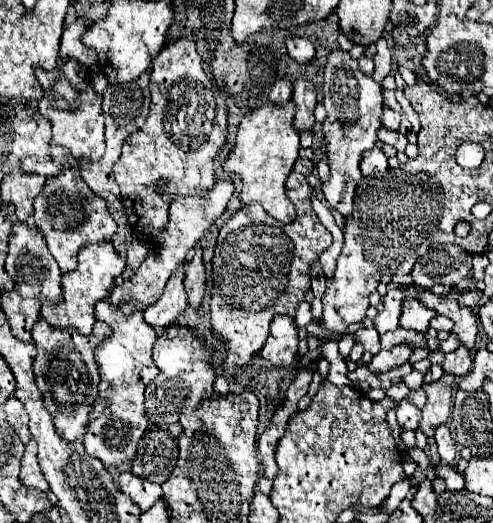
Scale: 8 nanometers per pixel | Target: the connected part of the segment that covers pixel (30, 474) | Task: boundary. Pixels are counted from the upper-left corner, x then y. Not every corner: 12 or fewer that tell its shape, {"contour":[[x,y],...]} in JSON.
{"contour":[[37,442],[25,444],[21,484],[49,490],[37,466]]}

